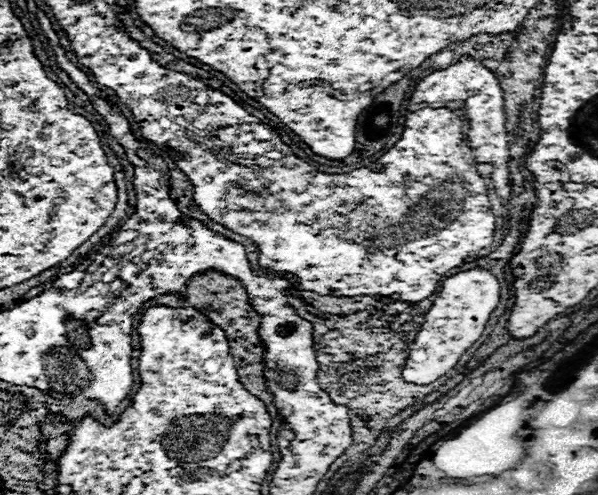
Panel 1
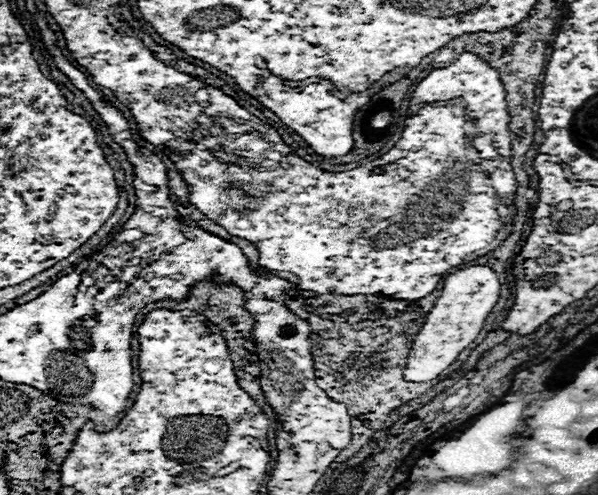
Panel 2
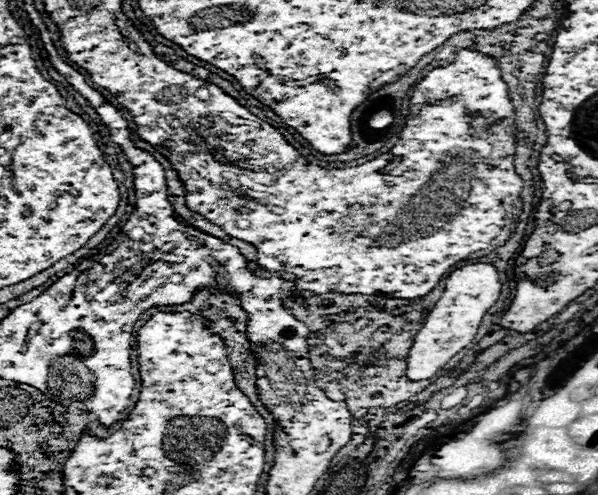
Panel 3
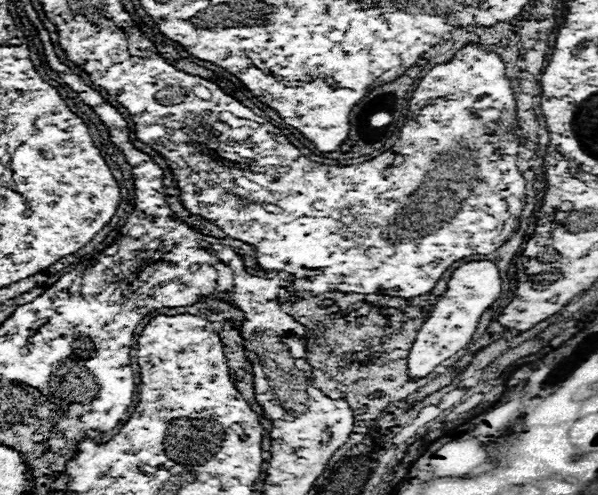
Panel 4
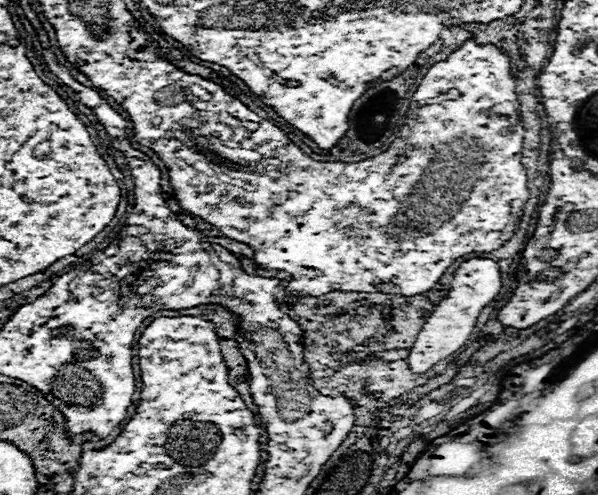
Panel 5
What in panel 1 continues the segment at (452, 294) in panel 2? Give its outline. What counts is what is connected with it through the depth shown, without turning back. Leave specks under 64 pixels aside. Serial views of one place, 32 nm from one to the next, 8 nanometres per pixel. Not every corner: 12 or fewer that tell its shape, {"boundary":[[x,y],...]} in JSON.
{"boundary":[[488,270],[447,277],[412,344],[412,384],[454,370],[498,306]]}

